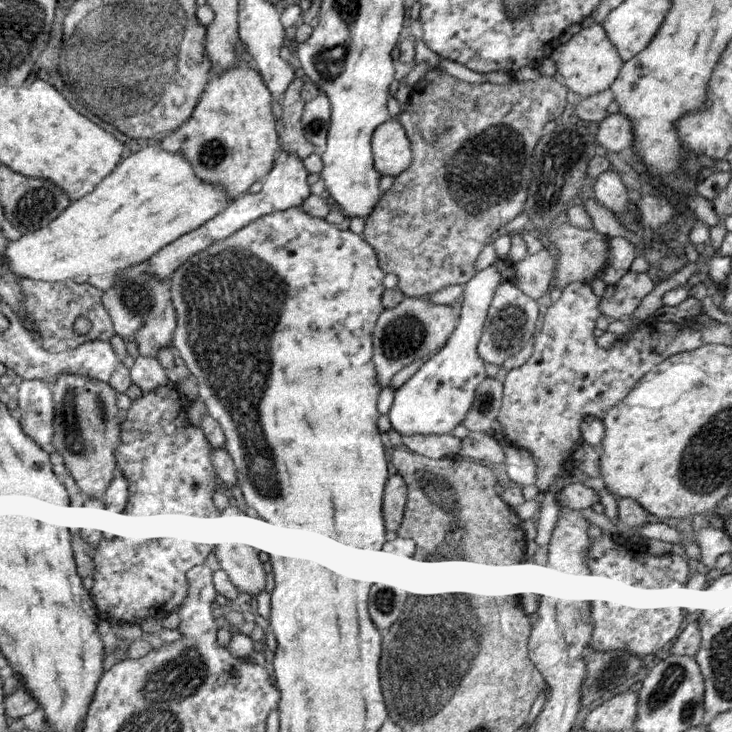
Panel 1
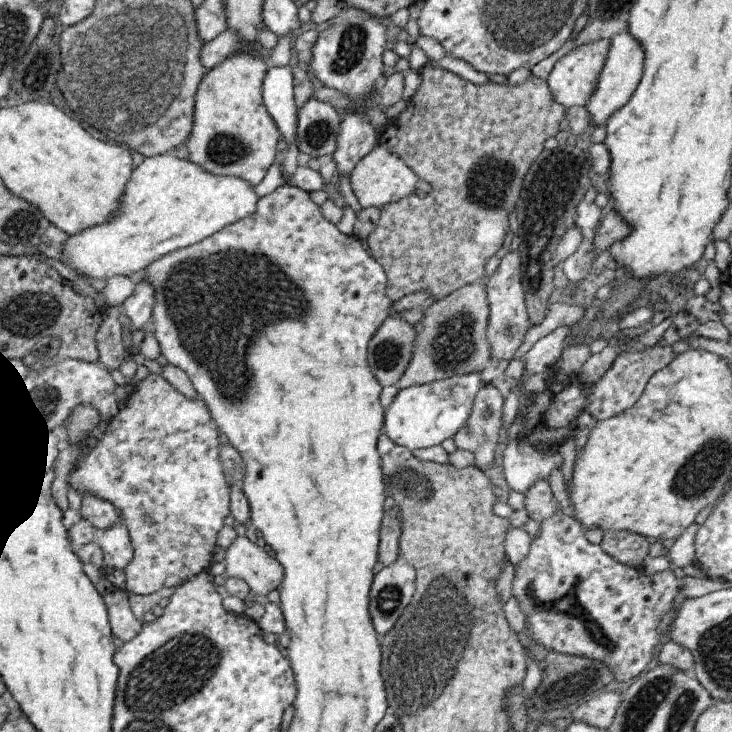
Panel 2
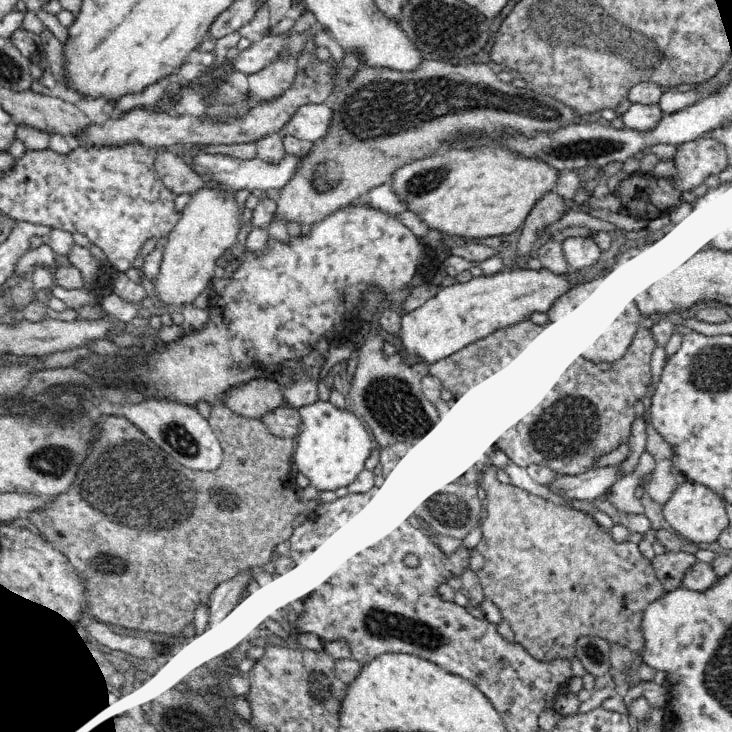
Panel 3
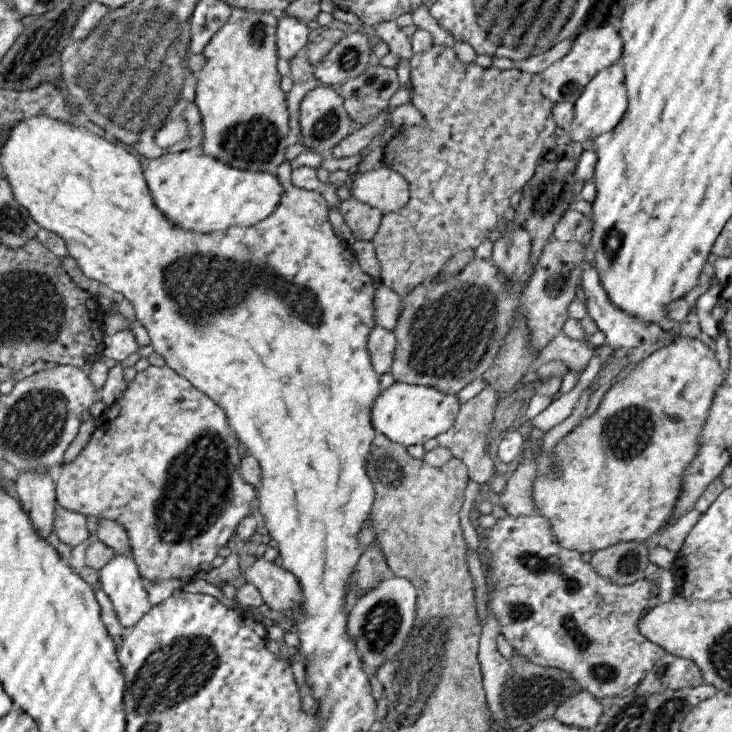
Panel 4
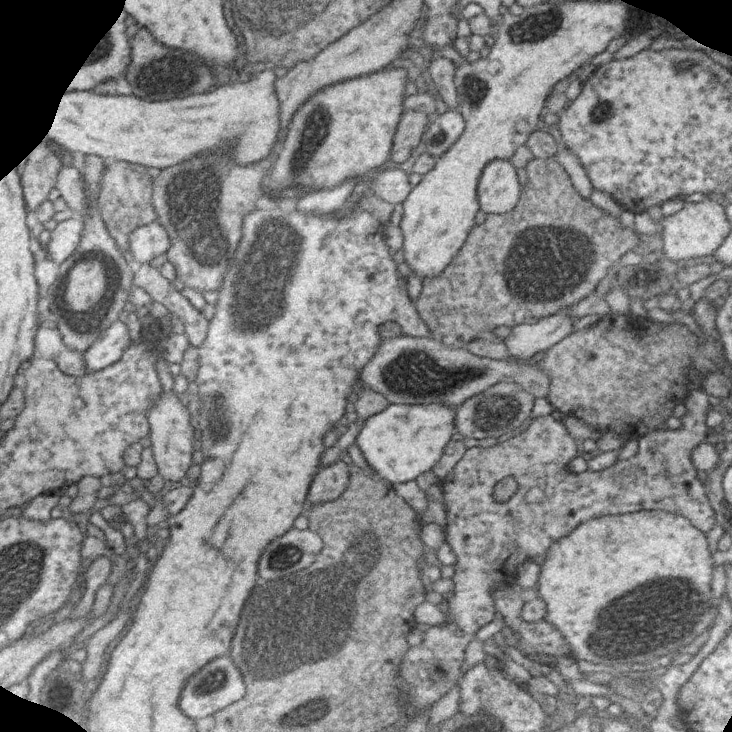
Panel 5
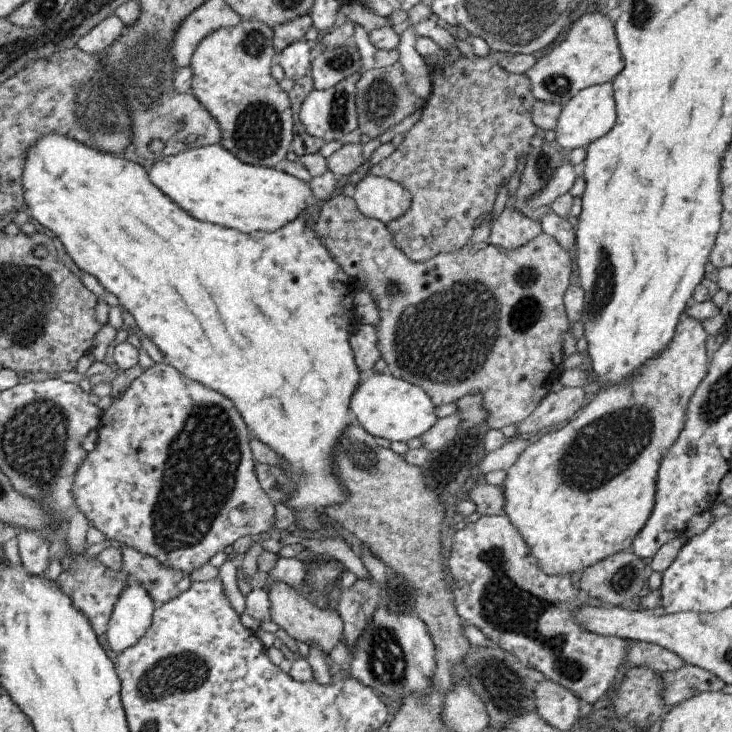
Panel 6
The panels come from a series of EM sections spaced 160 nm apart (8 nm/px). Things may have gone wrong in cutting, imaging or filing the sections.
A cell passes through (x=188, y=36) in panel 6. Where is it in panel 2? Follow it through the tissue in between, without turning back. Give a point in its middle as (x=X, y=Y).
(x=209, y=19)

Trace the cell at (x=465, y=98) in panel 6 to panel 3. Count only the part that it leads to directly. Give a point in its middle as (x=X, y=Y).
(x=562, y=412)

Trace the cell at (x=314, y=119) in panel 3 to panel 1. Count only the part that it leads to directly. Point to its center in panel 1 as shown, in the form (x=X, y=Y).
(x=15, y=348)

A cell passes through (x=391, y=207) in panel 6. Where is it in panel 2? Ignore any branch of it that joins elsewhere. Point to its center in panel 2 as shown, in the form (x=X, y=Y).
(x=379, y=179)

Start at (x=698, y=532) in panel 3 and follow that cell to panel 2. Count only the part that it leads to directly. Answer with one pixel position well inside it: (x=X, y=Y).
(x=573, y=78)

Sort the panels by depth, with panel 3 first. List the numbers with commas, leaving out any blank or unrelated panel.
3, 5, 1, 2, 4, 6

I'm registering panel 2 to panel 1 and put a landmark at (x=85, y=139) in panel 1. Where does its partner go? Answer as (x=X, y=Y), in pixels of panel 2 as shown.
(x=84, y=153)

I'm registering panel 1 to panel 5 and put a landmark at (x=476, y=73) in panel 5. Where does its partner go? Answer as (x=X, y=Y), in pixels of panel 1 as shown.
(x=324, y=50)

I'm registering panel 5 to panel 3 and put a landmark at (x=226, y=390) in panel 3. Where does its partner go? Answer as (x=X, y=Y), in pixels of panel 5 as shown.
(x=287, y=482)

